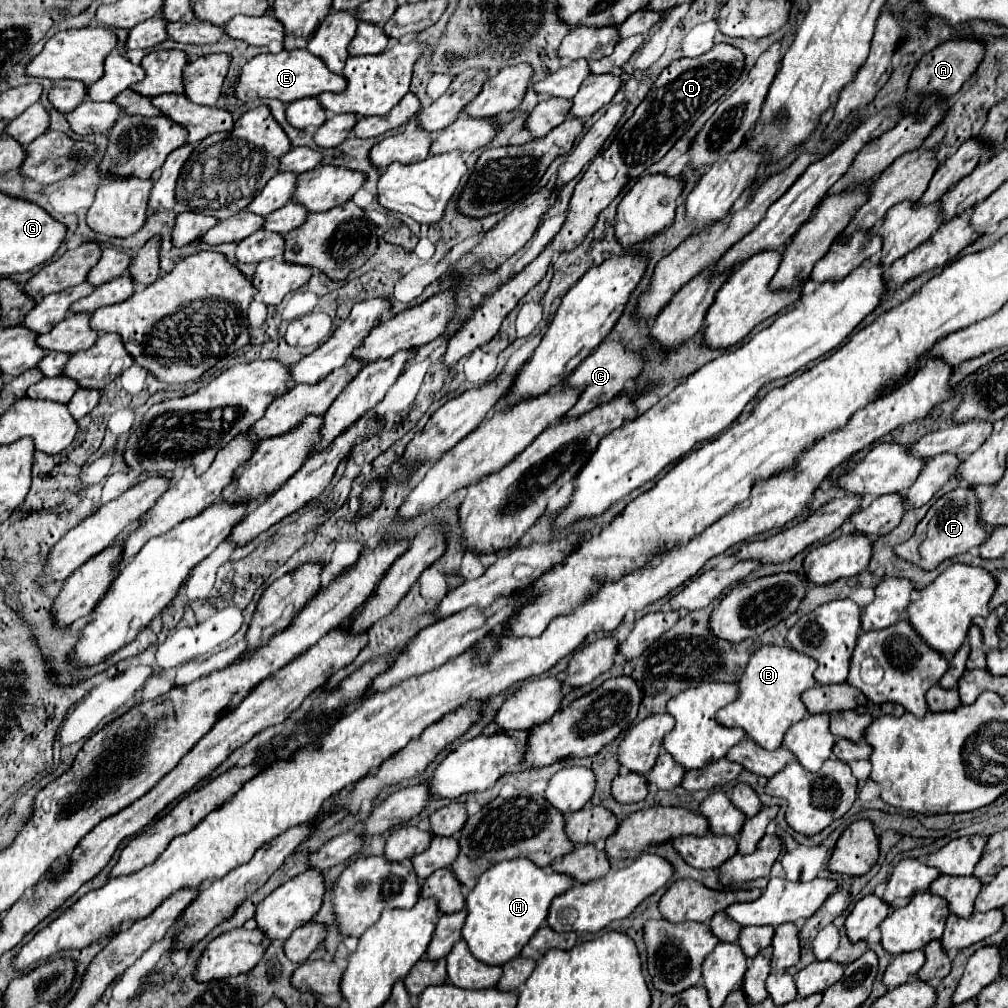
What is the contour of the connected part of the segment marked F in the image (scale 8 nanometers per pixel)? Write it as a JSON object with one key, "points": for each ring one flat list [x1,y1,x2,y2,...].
{"points":[[957,487,945,493,929,507,927,515,919,521,911,539,895,547,895,553,901,559,913,561,915,565,931,571,939,567,945,559,951,559,959,553,967,553,969,549,979,547,989,537,989,531,981,527,979,507,981,507,981,501,975,497,975,487]]}

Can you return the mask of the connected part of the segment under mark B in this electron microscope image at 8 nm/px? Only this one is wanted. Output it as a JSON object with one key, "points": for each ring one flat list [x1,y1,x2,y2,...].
{"points":[[765,645,749,659,743,677,739,679,739,697,719,709,717,719,727,727,741,727,745,733,765,749,777,749,783,745,785,731,807,715,807,707,801,701,801,693,815,687,813,671,817,661,793,651,791,647]]}

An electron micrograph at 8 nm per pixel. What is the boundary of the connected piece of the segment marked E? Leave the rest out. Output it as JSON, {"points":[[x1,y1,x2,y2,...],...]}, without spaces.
{"points":[[293,49,293,51,279,51,279,53,261,53,253,57,241,71,239,85,235,87,235,95,241,101,255,101,255,99,279,99,283,103,291,103,303,97,317,97,323,91,341,93,347,87,343,75,329,71,317,55,309,53,307,49]]}

